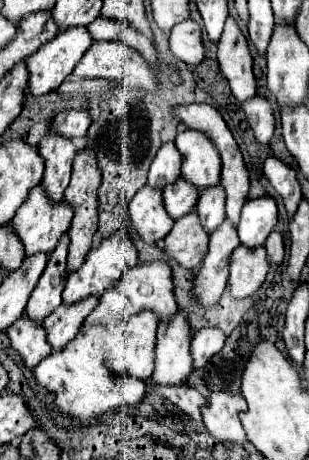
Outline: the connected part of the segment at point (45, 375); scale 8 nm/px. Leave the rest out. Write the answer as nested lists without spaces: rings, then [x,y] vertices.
[[[121,320],[114,327],[102,326],[102,324],[94,324],[94,326],[84,324],[82,330],[78,332],[78,336],[74,336],[62,350],[56,350],[50,356],[46,356],[34,368],[34,376],[36,376],[38,384],[56,394],[56,406],[64,414],[74,416],[82,424],[88,424],[92,416],[114,410],[120,404],[134,406],[146,394],[146,386],[142,380],[130,378],[124,374],[122,376],[114,374],[108,368],[108,352],[116,344],[120,344],[126,322]]]

